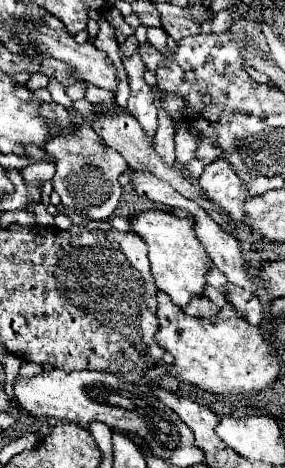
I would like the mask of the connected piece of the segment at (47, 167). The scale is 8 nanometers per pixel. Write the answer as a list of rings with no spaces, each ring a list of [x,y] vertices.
[[[38,162],[38,164],[32,164],[28,168],[22,170],[22,176],[26,180],[26,184],[34,184],[34,182],[46,182],[50,178],[54,178],[54,164],[50,162]]]

